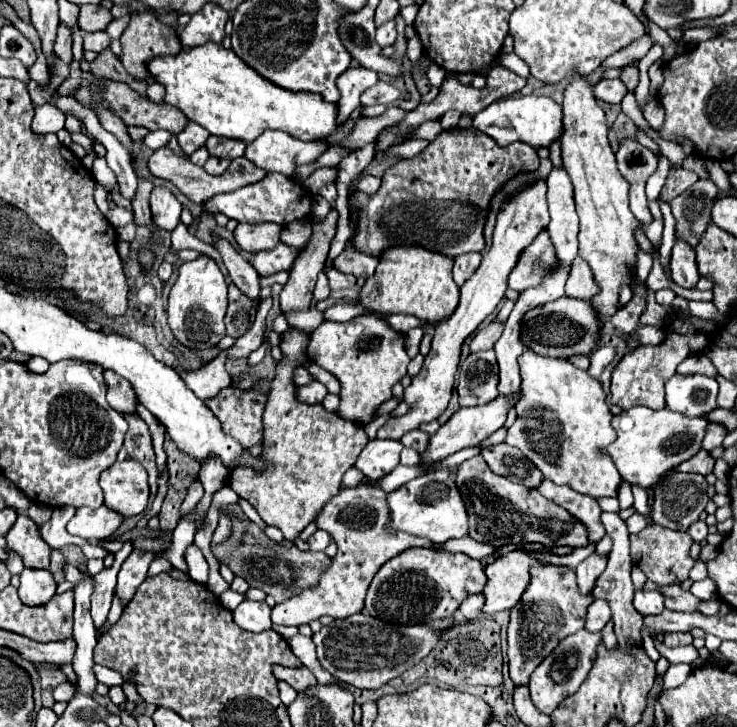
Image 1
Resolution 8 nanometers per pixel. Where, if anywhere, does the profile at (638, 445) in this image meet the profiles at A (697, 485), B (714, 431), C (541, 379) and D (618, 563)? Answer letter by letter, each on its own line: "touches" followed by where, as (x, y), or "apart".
A: touches (657, 480)
B: touches (705, 434)
C: touches (610, 444)
D: apart

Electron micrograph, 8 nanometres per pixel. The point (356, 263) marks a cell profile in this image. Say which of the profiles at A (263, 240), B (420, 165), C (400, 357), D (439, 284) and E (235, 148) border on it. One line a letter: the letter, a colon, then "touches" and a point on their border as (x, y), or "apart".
A: apart
B: touches (362, 252)
C: apart
D: touches (375, 270)
E: apart

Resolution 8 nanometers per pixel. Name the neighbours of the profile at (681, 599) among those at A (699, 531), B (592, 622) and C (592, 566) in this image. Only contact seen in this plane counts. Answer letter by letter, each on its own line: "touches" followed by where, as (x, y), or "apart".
A: apart
B: apart
C: apart

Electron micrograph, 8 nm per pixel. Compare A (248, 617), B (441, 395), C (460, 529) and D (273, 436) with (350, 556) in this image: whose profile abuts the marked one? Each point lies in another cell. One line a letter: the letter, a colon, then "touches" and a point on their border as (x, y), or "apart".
A: touches (270, 616)
B: apart
C: touches (401, 530)
D: touches (325, 504)

